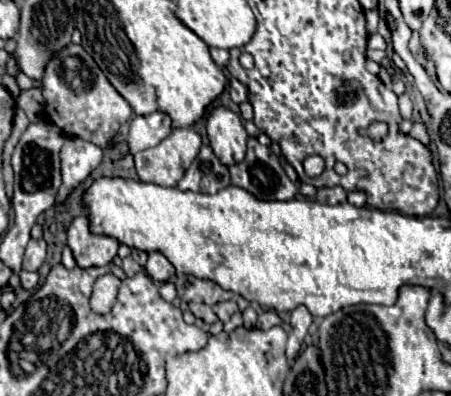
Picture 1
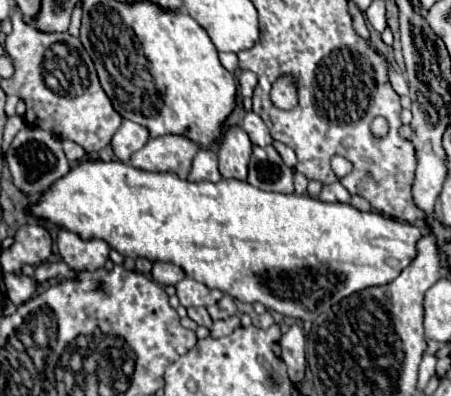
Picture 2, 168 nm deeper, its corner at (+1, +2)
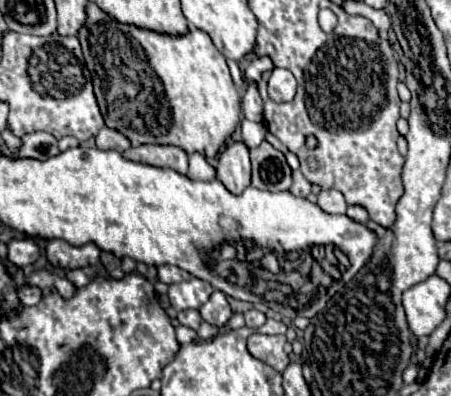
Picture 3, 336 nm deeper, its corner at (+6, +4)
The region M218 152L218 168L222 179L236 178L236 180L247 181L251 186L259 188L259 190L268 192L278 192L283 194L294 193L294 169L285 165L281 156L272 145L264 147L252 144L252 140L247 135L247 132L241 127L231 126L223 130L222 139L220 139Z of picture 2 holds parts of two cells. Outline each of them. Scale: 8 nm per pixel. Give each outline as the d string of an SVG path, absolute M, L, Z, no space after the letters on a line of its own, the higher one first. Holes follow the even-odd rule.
M241 127L223 130L218 152L218 168L222 179L247 181L248 166L254 144Z
M254 145L247 182L259 190L291 194L294 193L294 169L285 165L272 145Z

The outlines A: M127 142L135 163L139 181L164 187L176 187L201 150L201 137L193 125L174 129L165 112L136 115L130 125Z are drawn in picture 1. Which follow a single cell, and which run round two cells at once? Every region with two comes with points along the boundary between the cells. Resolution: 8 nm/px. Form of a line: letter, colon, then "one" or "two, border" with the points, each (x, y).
A: two, border (175, 129), (156, 145), (146, 147), (133, 155)

